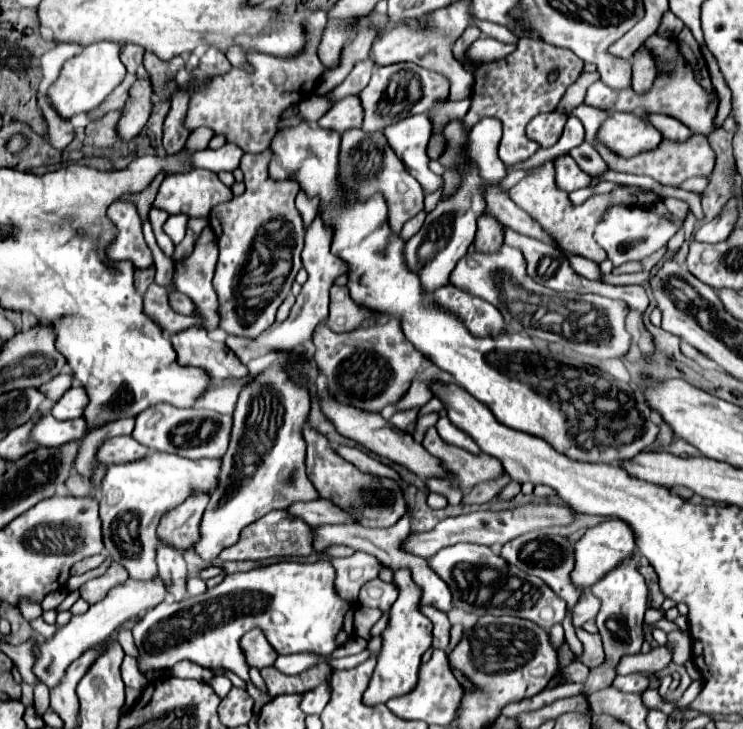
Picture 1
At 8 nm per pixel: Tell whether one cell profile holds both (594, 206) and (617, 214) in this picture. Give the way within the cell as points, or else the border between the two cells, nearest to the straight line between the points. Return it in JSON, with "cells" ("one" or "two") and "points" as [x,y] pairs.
{"cells":"two","points":[[606,258],[605,250],[599,247],[599,244],[595,241],[594,226],[601,220],[602,214],[611,205],[627,204],[635,206],[636,204]]}

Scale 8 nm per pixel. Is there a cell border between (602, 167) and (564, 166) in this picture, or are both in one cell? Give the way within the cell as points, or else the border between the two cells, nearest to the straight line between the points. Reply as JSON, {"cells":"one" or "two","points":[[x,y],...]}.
{"cells":"two","points":[[569,154],[575,159],[577,165],[587,175],[590,175],[590,178]]}

